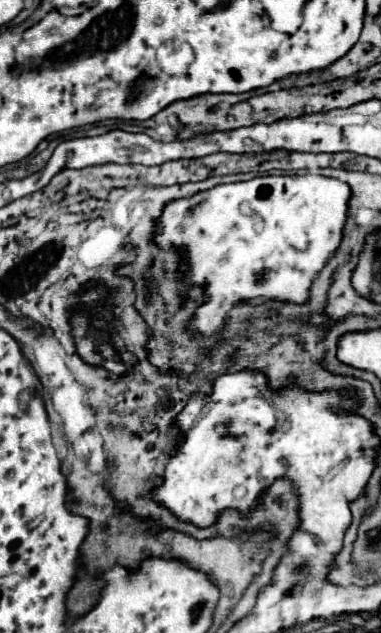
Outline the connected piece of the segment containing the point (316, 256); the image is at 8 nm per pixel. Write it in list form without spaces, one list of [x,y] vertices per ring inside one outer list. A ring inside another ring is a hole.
[[[307,173],[259,175],[249,181],[215,185],[191,197],[169,201],[163,207],[161,217],[155,219],[159,231],[151,235],[151,241],[163,251],[175,249],[181,253],[181,261],[177,265],[181,281],[189,289],[201,289],[201,305],[193,309],[185,325],[187,335],[211,337],[213,331],[223,329],[225,315],[235,305],[261,305],[265,301],[287,301],[293,305],[307,303],[315,275],[327,265],[341,245],[351,197],[353,191],[345,181]]]

